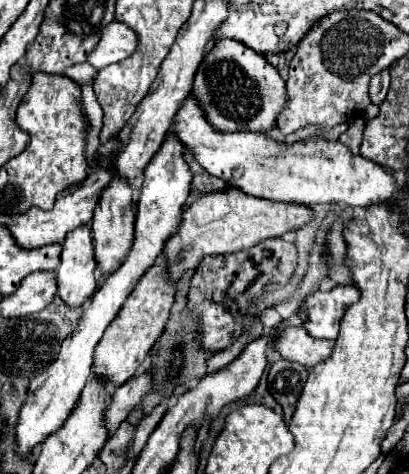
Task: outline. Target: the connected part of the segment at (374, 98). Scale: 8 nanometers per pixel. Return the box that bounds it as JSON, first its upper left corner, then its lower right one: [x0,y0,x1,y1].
[369,68,389,104]

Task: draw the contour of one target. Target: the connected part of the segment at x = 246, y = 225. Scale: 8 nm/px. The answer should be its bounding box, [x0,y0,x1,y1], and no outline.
[163,188,311,282]

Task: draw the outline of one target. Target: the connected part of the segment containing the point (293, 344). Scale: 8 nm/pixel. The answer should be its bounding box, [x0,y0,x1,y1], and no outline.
[273,328,333,368]

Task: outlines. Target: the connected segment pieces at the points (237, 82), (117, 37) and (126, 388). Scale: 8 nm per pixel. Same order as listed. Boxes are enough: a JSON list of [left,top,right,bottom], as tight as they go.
[[193,38,287,132],[87,22,137,70],[103,372,151,438]]

